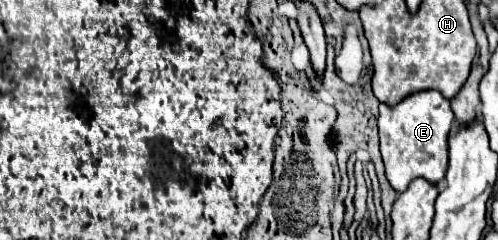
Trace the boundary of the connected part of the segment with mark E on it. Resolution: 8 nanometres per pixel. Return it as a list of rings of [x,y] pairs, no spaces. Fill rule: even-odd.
[[[419,91],[397,103],[395,109],[379,105],[379,137],[381,155],[385,163],[385,175],[389,185],[403,193],[407,185],[423,177],[433,185],[445,179],[447,169],[447,139],[453,125],[453,111],[449,109],[449,99],[441,97],[437,91]]]

